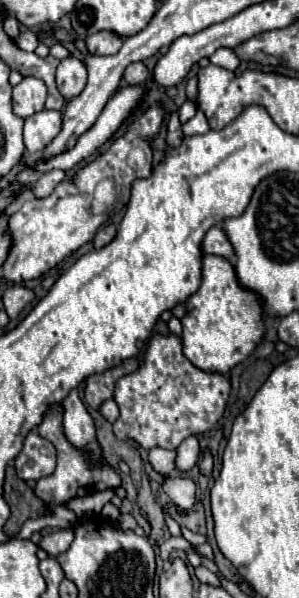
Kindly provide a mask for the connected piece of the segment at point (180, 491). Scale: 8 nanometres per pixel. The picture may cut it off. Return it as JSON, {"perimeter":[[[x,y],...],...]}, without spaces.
{"perimeter":[[[172,473],[172,475],[166,477],[162,489],[168,493],[168,497],[176,505],[180,505],[184,509],[192,507],[192,503],[194,503],[194,489],[196,489],[192,479],[188,479],[184,475],[178,475],[178,473]]]}

